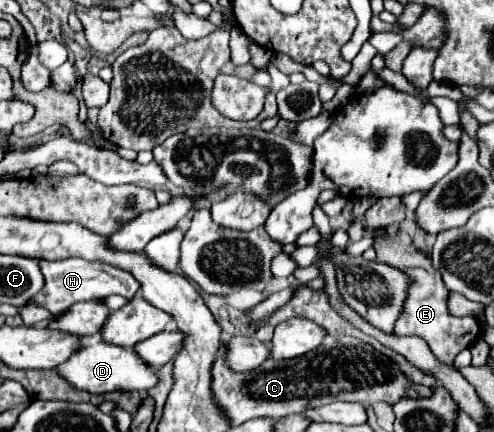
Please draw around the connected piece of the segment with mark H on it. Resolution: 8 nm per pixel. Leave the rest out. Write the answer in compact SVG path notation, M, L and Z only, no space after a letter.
M68 258L62 262L40 260L40 270L42 270L46 282L44 282L44 288L40 290L40 294L36 294L36 298L32 298L32 304L46 308L54 318L64 314L72 304L84 302L84 300L100 300L110 294L120 294L130 300L140 288L140 284L136 282L136 278L130 272L124 272L120 268L114 268L114 266L102 264L102 262L88 262L82 258Z

